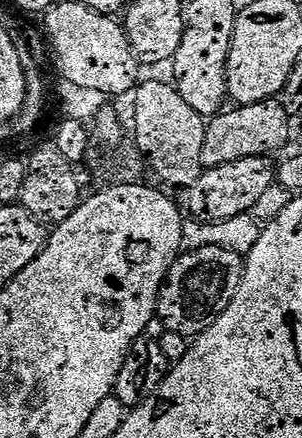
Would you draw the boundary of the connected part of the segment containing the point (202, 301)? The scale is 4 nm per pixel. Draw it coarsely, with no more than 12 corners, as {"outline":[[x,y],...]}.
{"outline":[[216,246],[183,251],[157,319],[197,338],[236,298],[244,260]]}

